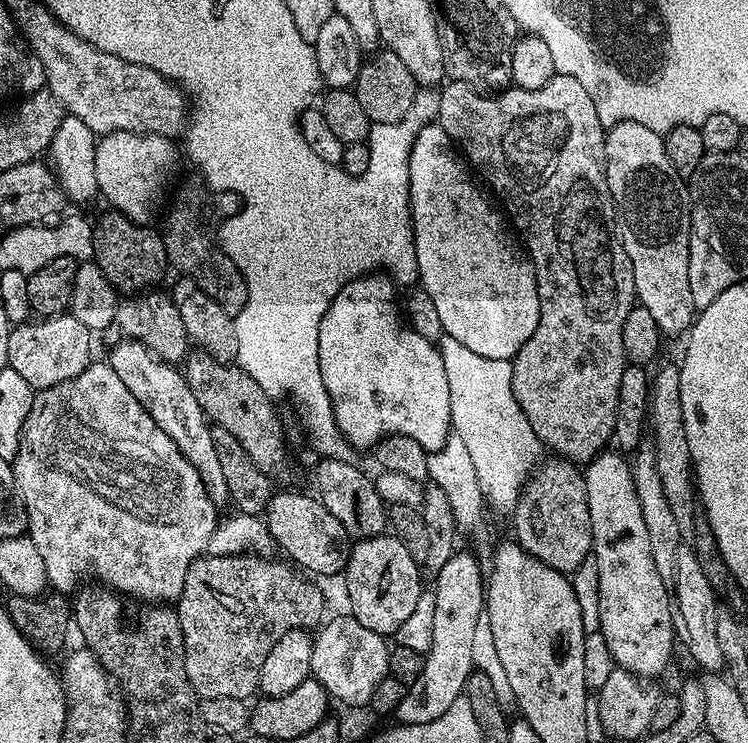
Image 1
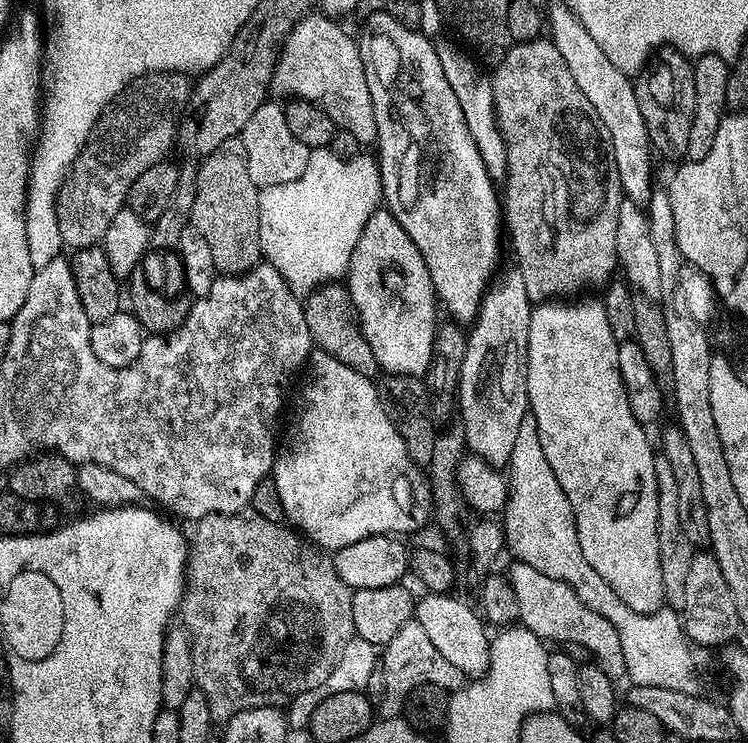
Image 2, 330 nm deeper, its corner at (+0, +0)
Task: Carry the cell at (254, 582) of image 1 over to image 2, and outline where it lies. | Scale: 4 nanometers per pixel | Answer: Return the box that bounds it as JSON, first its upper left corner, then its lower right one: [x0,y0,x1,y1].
[178,510,356,726]

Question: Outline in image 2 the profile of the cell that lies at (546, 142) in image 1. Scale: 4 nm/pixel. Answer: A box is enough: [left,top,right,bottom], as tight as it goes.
[490,38,622,302]

